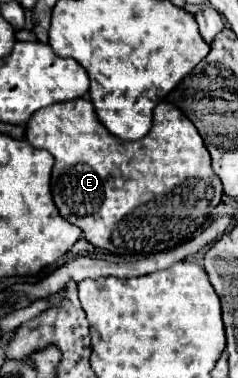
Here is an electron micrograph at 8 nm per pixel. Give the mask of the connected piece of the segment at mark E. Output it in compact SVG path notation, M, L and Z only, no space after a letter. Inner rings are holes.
M82 97L82 99L76 99L76 101L66 101L66 103L58 103L58 105L50 105L50 107L44 107L42 111L36 111L36 115L28 121L26 125L26 139L32 147L36 149L46 149L48 153L54 155L54 169L52 169L52 197L54 197L54 203L60 211L60 215L78 225L82 231L84 231L84 237L94 245L94 247L100 247L100 249L106 249L110 253L118 253L122 257L148 257L148 255L154 255L154 253L162 253L162 251L170 251L170 249L176 249L180 245L184 245L188 239L192 239L200 229L206 229L208 227L208 221L210 221L210 213L212 209L220 203L220 183L218 183L218 177L214 175L212 167L210 167L210 153L206 151L206 145L202 143L202 137L198 135L196 127L190 123L190 119L186 119L186 115L182 115L182 111L178 111L178 107L174 107L172 103L168 101L162 101L158 103L158 107L154 109L154 125L150 129L150 133L140 139L140 141L120 141L118 137L110 135L106 131L106 127L102 127L102 123L96 119L96 113L94 113L94 107L90 103L90 99Z

